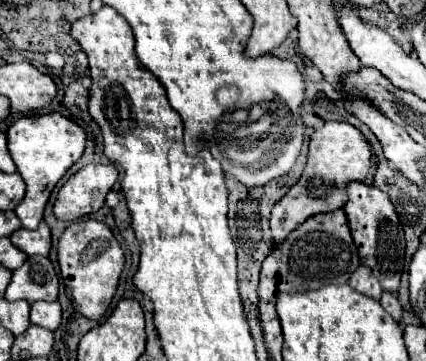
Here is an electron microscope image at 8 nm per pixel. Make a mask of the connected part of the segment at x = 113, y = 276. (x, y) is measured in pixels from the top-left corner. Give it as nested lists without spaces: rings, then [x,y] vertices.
[[[77,220],[73,222],[63,236],[59,238],[59,248],[57,248],[57,260],[61,268],[61,278],[63,284],[71,296],[73,306],[91,320],[99,320],[117,290],[117,282],[125,264],[123,250],[111,230],[103,222],[95,220]]]

